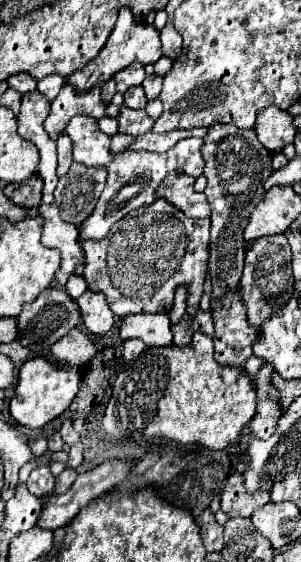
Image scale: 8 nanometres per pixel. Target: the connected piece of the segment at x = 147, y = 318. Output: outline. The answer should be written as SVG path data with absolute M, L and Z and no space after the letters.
M125 315L117 321L121 339L143 339L147 345L171 345L171 321L169 315Z

